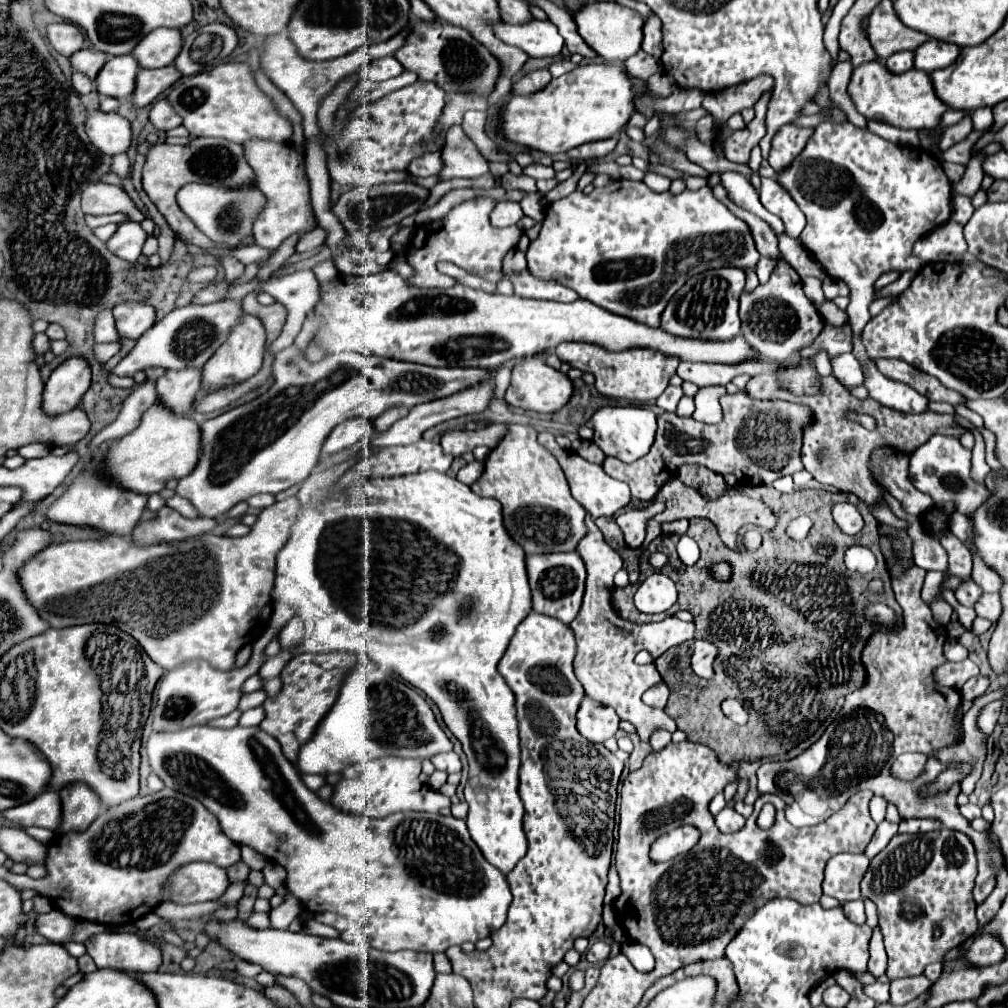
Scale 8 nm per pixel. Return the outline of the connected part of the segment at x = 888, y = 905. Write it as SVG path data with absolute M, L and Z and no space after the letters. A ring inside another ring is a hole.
M941 828L941 830L933 830L933 832L925 832L925 834L895 834L891 838L891 842L881 850L879 856L875 856L861 880L861 896L863 898L869 898L875 906L877 906L877 914L879 914L879 930L883 934L883 941L888 958L887 976L891 980L897 980L897 978L907 978L907 976L919 976L923 974L925 966L931 964L931 962L941 962L943 954L947 950L951 950L953 946L959 946L963 942L967 942L975 932L977 932L977 918L975 918L975 900L971 898L971 890L975 886L975 876L977 876L977 852L975 852L975 846L971 842L971 838L963 832L953 832L953 830L947 830L947 828ZM933 926L941 926L943 928L943 934L939 938L933 938Z

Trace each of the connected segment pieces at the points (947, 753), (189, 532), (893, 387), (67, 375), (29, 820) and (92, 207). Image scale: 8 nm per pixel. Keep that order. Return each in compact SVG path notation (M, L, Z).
M1007 686L975 698L973 700L973 706L963 716L962 725L965 732L963 742L955 746L947 746L933 751L933 757L941 763L948 764L965 761L971 764L973 770L971 770L969 778L963 780L963 786L961 786L961 790L967 792L967 794L973 792L977 780L981 778L983 762L985 762L987 754L987 738L977 728L977 716L979 716L979 712L981 712L983 706L987 706L993 700L1003 698L1005 696L1005 690L1007 690Z
M163 506L155 518L143 520L133 530L133 544L135 546L151 546L159 542L177 542L191 536L199 536L211 532L217 526L213 518L183 518L177 510Z
M871 360L865 362L864 386L867 386L873 400L877 400L883 406L889 406L899 412L925 412L929 406L929 400L911 390L909 386L903 386L901 382L891 382L889 378L883 378L879 370L875 370L875 364Z
M79 358L65 360L57 366L51 378L45 382L41 410L47 416L59 416L79 408L83 394L91 384L91 370L87 362L79 362Z
M47 790L23 806L15 806L11 810L5 810L3 816L23 828L41 826L41 828L57 830L61 824L59 822L61 820L61 798L55 790Z
M93 182L83 190L81 200L85 214L125 214L129 220L141 222L145 216L143 212L133 204L129 194L121 186L105 184L105 182Z

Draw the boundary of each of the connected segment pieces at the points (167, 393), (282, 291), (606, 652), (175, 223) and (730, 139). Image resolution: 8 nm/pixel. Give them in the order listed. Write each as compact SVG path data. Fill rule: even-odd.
M167 370L155 384L157 400L173 414L187 416L199 392L199 372L201 370Z
M301 270L301 272L295 272L295 274L283 276L283 278L271 278L271 280L267 280L265 284L259 284L257 280L253 280L253 282L249 282L249 284L229 286L227 298L245 298L245 294L249 294L249 292L253 292L253 290L257 290L257 288L261 288L261 290L267 292L267 294L271 294L277 302L281 302L281 304L287 308L287 322L285 322L285 326L283 326L283 332L281 332L279 338L277 338L275 342L271 342L269 348L267 348L267 352L277 354L279 350L283 350L283 348L287 348L287 346L293 344L295 336L297 336L299 330L301 330L303 318L305 318L307 312L313 310L315 304L319 302L319 282L317 282L313 270Z
M587 516L585 522L589 528L589 534L579 542L577 552L581 554L587 566L587 584L585 584L583 606L575 622L569 624L577 640L577 656L573 662L575 676L583 684L585 694L591 700L615 708L621 720L637 724L641 718L641 706L643 706L641 694L647 690L649 682L659 680L659 674L653 666L637 666L633 658L641 650L647 650L652 656L658 657L673 646L693 640L695 624L683 622L675 616L669 616L663 622L653 622L653 624L635 624L635 622L621 618L611 604L611 594L615 590L613 576L617 570L623 568L623 560L603 540L599 528L593 524L593 518Z
M195 138L187 146L171 146L167 142L155 144L147 152L145 168L143 168L143 188L147 196L153 200L157 210L165 216L171 230L185 240L187 244L195 244L203 250L215 250L221 246L211 246L201 230L195 230L193 222L179 210L175 202L177 190L187 182L211 182L217 186L243 186L253 180L253 170L245 160L245 148L241 144L227 142L223 138Z
M765 92L759 102L755 104L755 118L743 128L743 130L733 130L725 138L723 144L723 156L731 162L745 164L749 160L751 150L759 144L759 140L767 134L765 126L765 114L767 114L767 104L771 100L773 92Z

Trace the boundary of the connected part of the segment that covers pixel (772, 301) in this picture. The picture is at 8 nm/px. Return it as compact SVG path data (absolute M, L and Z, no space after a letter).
M725 196L725 206L729 206L733 210L733 214L739 214L739 218L743 218L751 226L751 232L753 232L753 238L755 238L755 244L757 244L760 255L778 261L773 274L771 274L771 280L767 284L755 288L751 294L741 296L741 308L739 308L741 334L765 358L769 358L769 360L789 360L789 358L797 356L803 348L811 346L811 342L823 330L819 312L815 310L815 306L803 294L799 274L783 259L778 248L777 236L769 228L769 224L763 222L759 216L751 214L749 210L737 206L729 196Z

